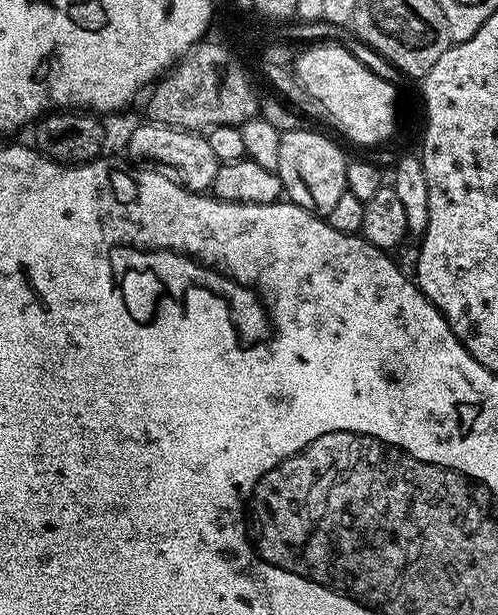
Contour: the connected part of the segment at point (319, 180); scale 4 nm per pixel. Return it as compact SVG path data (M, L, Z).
M286 131L281 134L281 153L277 153L279 176L283 182L286 198L292 203L298 203L301 209L311 211L314 215L327 217L337 201L347 189L347 164L349 155L346 155L333 140L319 131Z

